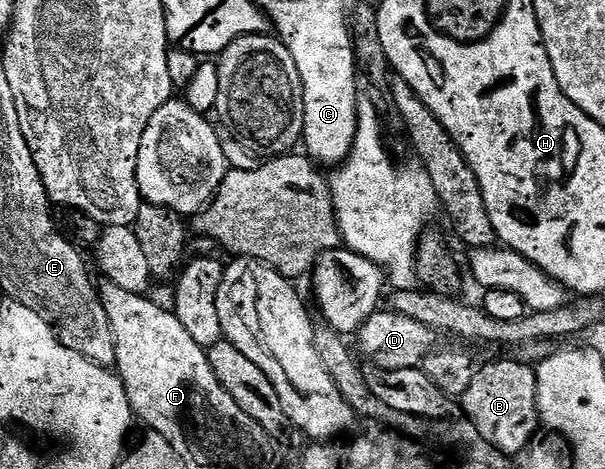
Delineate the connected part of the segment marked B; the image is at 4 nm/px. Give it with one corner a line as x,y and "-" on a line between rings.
500,358
497,362
488,362
477,369
474,384
466,388
462,395
462,408
468,412
468,418
473,422
475,429
488,442
497,447
507,447
511,438
520,438
524,434
524,421
530,414
530,406
524,401
529,401
530,394
524,389
529,389
530,384
537,380
537,371
527,361
516,358

